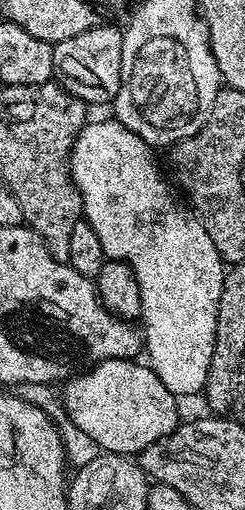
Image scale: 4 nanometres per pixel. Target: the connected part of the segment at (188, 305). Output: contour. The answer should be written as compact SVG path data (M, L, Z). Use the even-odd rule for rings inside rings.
M115 117L92 121L85 121L84 127L76 131L68 155L72 182L84 205L83 217L98 232L105 259L128 263L138 280L142 292L140 318L146 358L148 354L147 361L158 380L162 380L168 391L177 396L199 395L208 379L210 360L214 356L218 300L224 287L226 262L220 257L199 217L172 195L152 155L153 147Z

